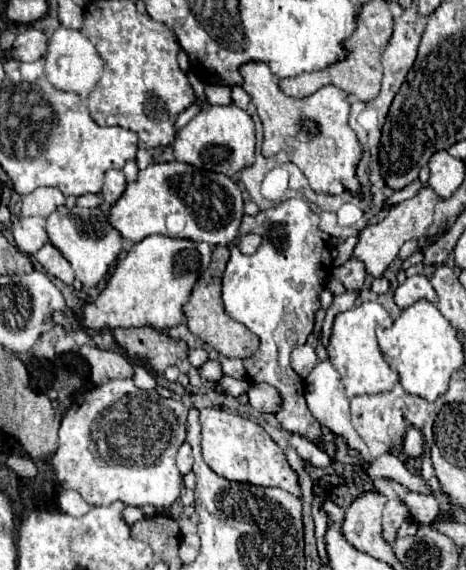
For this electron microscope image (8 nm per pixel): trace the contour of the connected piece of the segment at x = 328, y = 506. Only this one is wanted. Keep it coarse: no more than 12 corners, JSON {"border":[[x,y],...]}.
{"border":[[330,498],[324,500],[322,510],[328,520],[342,524],[344,510]]}

